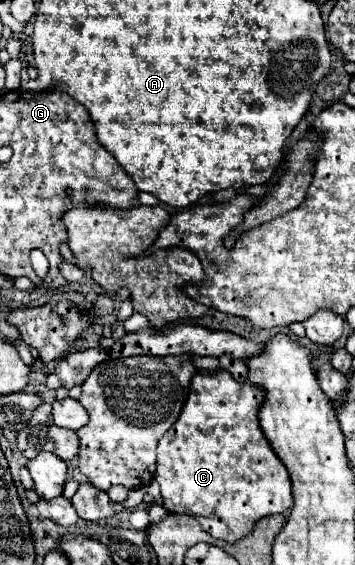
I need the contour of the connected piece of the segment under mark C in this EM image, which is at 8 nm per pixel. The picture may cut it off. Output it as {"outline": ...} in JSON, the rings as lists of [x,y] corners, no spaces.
{"outline":[[[228,370],[196,372],[178,420],[158,442],[158,470],[154,478],[162,490],[162,506],[168,512],[200,516],[202,530],[206,530],[212,538],[234,542],[250,534],[254,522],[262,516],[282,514],[294,504],[288,470],[276,452],[272,452],[272,446],[258,422],[264,398],[264,388],[252,382],[238,382]]]}

